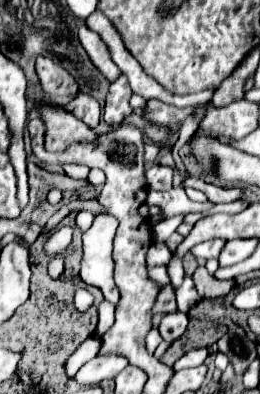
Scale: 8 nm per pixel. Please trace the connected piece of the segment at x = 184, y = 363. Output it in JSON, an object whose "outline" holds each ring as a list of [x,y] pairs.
{"outline":[[[204,347],[202,349],[192,349],[182,359],[178,359],[174,363],[174,369],[180,371],[180,369],[186,369],[186,367],[198,367],[198,365],[204,363],[206,357],[208,357],[208,349],[204,349]]]}

